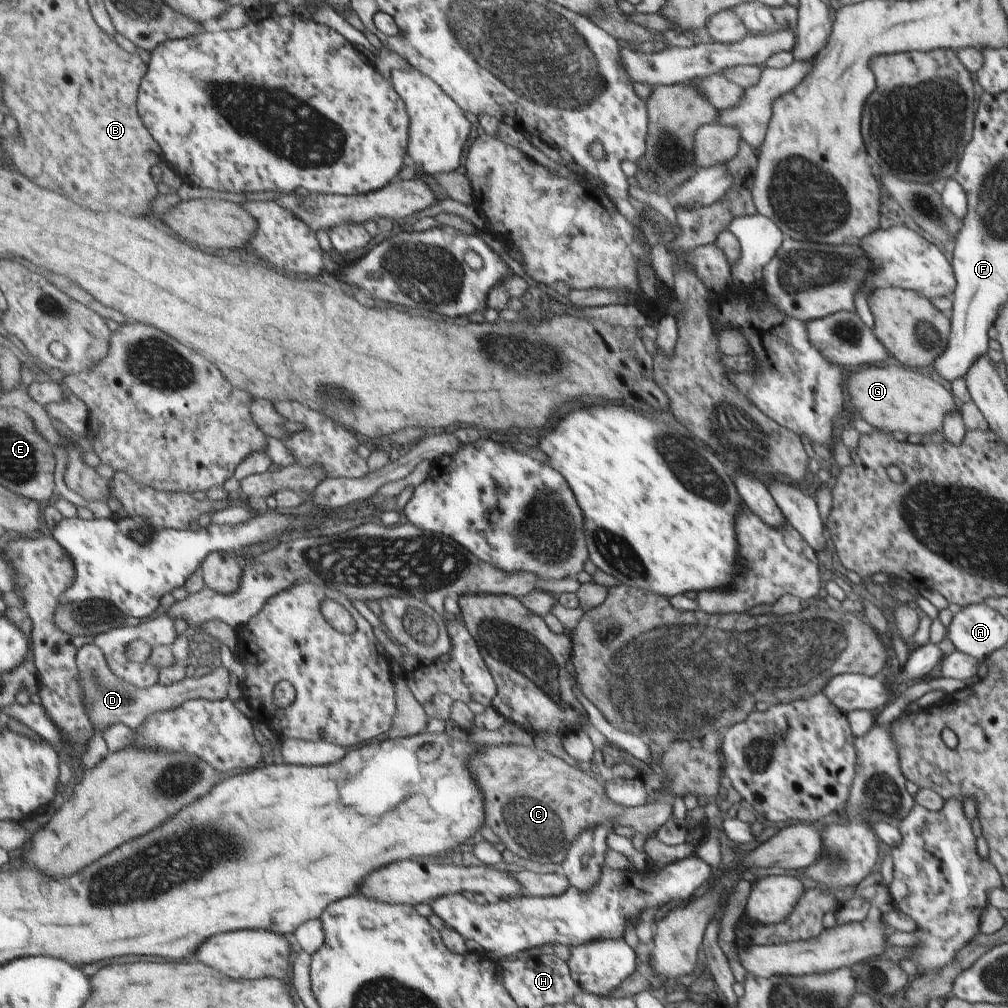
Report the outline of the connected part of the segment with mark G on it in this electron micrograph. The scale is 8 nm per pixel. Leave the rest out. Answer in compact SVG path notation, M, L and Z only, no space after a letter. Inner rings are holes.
M868 364L866 368L856 369L850 374L847 382L852 406L860 412L860 416L874 428L888 430L890 432L900 430L910 436L918 434L930 434L936 430L942 431L943 416L946 413L962 410L962 402L958 402L953 393L953 386L938 376L926 374L926 369L912 370L911 366L878 366Z

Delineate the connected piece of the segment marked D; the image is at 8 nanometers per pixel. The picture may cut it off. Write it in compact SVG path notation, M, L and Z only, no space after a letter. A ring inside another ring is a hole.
M87 644L79 650L78 662L80 664L84 688L87 690L87 699L91 704L90 712L97 726L96 736L90 740L90 748L82 758L87 770L92 770L106 760L109 750L102 732L112 724L123 722L132 729L138 729L154 713L162 713L180 708L184 703L195 699L210 699L221 701L230 698L230 672L226 667L213 665L212 673L204 677L190 677L178 684L164 686L162 683L154 685L152 689L141 689L136 685L122 680L109 665L106 653L97 644Z

